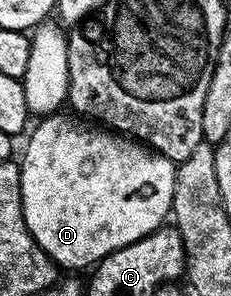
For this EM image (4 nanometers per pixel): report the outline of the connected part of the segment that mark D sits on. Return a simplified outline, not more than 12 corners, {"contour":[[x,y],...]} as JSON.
{"contour":[[77,115],[29,133],[22,209],[59,269],[151,236],[175,161]]}

